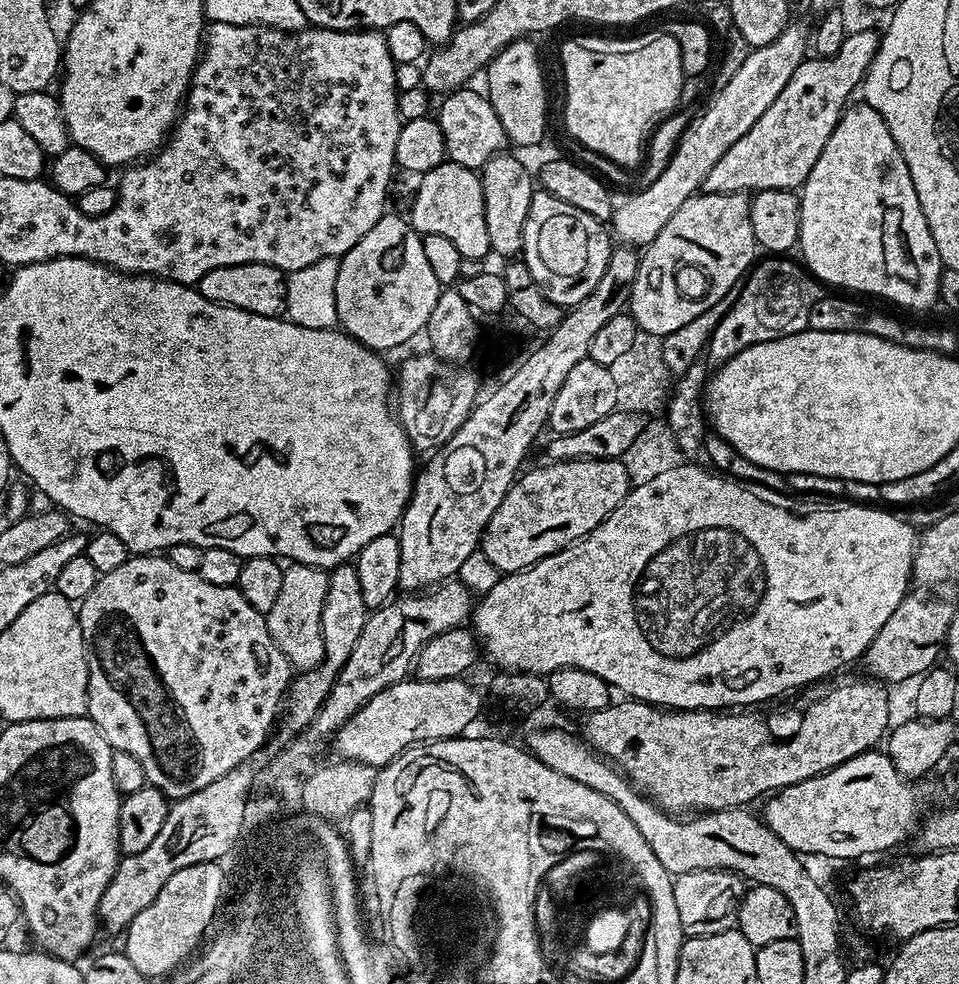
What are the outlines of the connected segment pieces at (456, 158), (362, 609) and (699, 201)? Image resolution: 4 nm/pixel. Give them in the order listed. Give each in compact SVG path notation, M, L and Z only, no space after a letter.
M472 86L457 88L443 97L440 104L440 129L446 142L447 159L453 164L461 164L473 170L484 167L490 158L501 155L505 151L506 137L502 122L498 122L498 114L494 114L494 106L483 91L475 92Z
M355 563L339 564L328 572L328 589L326 590L326 602L322 606L322 642L324 643L324 660L316 668L309 672L300 672L293 675L292 682L288 686L288 695L282 705L282 715L278 720L278 727L275 729L275 739L280 739L281 745L288 745L300 732L310 726L310 722L318 714L320 707L326 702L342 666L346 666L346 658L350 658L354 645L362 635L362 626L366 626L370 610L366 602L362 602L362 585L358 583L358 570Z
M701 191L686 198L686 202L674 210L674 218L670 218L670 222L658 230L658 238L646 245L640 257L638 274L634 278L627 306L639 331L666 337L674 330L682 330L682 326L694 322L698 314L721 303L725 299L724 295L728 291L731 293L745 279L758 253L754 226L750 226L751 205L751 199L743 192Z

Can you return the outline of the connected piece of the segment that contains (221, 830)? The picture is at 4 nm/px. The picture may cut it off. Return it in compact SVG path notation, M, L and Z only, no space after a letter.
M251 763L240 764L230 774L222 774L218 782L210 782L210 786L202 786L194 794L175 801L166 814L166 822L162 822L162 830L158 830L154 842L133 856L124 856L116 867L114 878L106 886L100 899L98 913L99 923L108 932L123 933L128 925L158 898L162 886L174 878L178 870L186 870L186 866L210 864L218 861L233 838L238 838L240 821L250 812L252 783L256 780L256 772Z

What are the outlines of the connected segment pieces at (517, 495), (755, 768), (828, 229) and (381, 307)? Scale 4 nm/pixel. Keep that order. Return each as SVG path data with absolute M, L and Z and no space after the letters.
M623 459L558 460L545 463L545 465L545 468L530 469L529 467L513 483L506 498L502 498L502 506L494 510L494 518L490 518L490 522L484 527L484 535L480 538L480 548L486 554L488 561L502 574L520 572L523 568L529 568L531 564L536 564L542 558L561 552L586 534L590 534L590 530L599 526L620 505L622 498L626 498L630 487Z
M863 678L857 684L840 684L833 692L825 694L821 700L816 700L804 713L795 712L788 708L785 712L768 712L763 716L760 710L665 710L653 705L646 704L642 700L631 698L621 699L621 704L609 703L597 712L587 713L583 717L584 732L582 739L589 744L596 752L599 752L605 760L616 765L623 775L632 781L633 785L649 800L654 801L659 808L673 814L699 814L701 812L717 812L727 808L744 808L751 800L767 797L769 794L791 784L802 782L806 778L814 778L822 772L829 772L834 766L854 758L858 754L875 749L876 744L885 739L890 722L890 704L884 689L885 685L880 682L873 682L871 679Z
M854 104L845 107L822 154L818 154L818 162L814 162L808 181L802 185L798 252L804 255L807 271L817 281L833 284L833 289L865 292L920 312L940 300L942 265L938 246L930 234L926 214L922 214L906 158L902 158L886 122L868 104Z
M352 256L352 260L339 259L337 285L335 286L335 304L338 306L339 325L349 336L362 342L372 351L387 352L406 343L426 327L430 313L436 305L442 284L434 270L432 260L416 260L416 256Z

